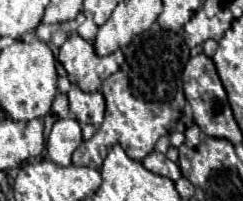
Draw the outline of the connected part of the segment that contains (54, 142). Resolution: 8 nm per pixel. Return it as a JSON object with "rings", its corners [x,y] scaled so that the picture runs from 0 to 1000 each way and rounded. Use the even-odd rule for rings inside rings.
{"rings":[[[300,567],[226,597],[210,667],[202,667],[202,697],[193,697],[202,786],[226,816],[284,826],[292,776],[317,746],[325,716],[333,716],[333,617],[325,617],[325,597]]]}

